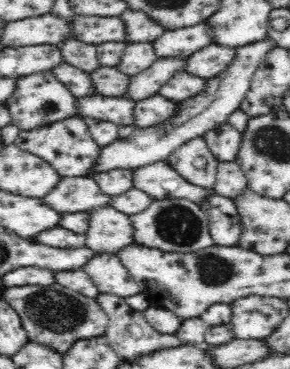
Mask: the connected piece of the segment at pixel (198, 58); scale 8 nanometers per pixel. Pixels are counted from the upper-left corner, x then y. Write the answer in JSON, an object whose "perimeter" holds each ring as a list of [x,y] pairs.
{"perimeter":[[[210,44],[187,58],[183,71],[204,80],[215,77],[227,69],[235,55],[235,49],[232,47]]]}

